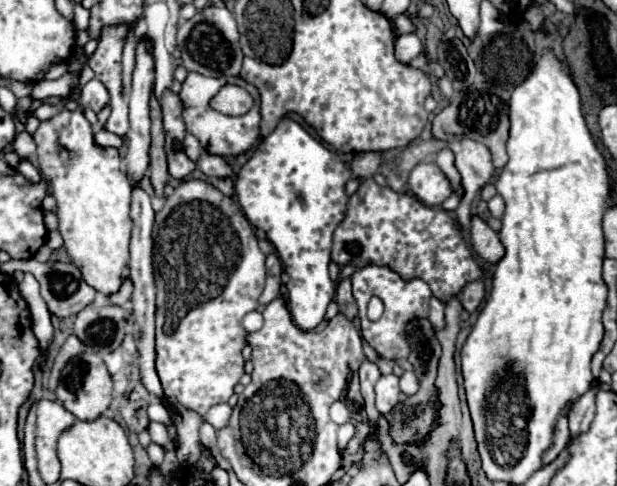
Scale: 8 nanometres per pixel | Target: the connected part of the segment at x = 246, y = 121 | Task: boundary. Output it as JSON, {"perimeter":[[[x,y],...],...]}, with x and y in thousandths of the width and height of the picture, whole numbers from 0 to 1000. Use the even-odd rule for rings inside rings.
{"perimeter":[[[305,150],[301,167],[295,175],[295,187],[292,187],[292,208],[295,208],[295,245],[301,253],[301,265],[308,274],[314,274],[314,282],[321,282],[324,298],[334,311],[340,311],[347,319],[382,323],[382,319],[402,311],[418,290],[423,247],[421,193],[412,175],[399,171],[395,163],[389,163],[389,158],[373,158],[373,163],[353,158],[353,163],[347,163],[347,158],[331,158],[324,150]],[[370,171],[373,175],[389,175],[389,179],[395,179],[408,195],[412,216],[408,216],[408,224],[402,233],[395,233],[389,241],[363,241],[360,233],[353,233],[353,228],[347,228],[340,220],[344,200],[360,183],[360,175],[370,175]]]}

